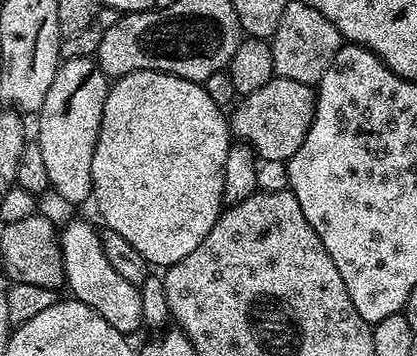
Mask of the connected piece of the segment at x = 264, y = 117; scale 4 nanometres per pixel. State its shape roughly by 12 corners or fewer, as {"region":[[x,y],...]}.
{"region":[[272,78],[229,112],[233,138],[286,163],[308,137],[309,83]]}

